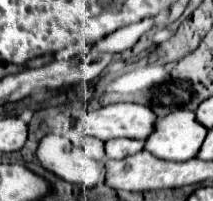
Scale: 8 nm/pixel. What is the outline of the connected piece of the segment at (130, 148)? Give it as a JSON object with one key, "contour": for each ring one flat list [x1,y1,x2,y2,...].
{"contour":[[111,139,105,141,105,155,109,159,119,159,137,153,141,147,145,147,145,141,139,139]]}

